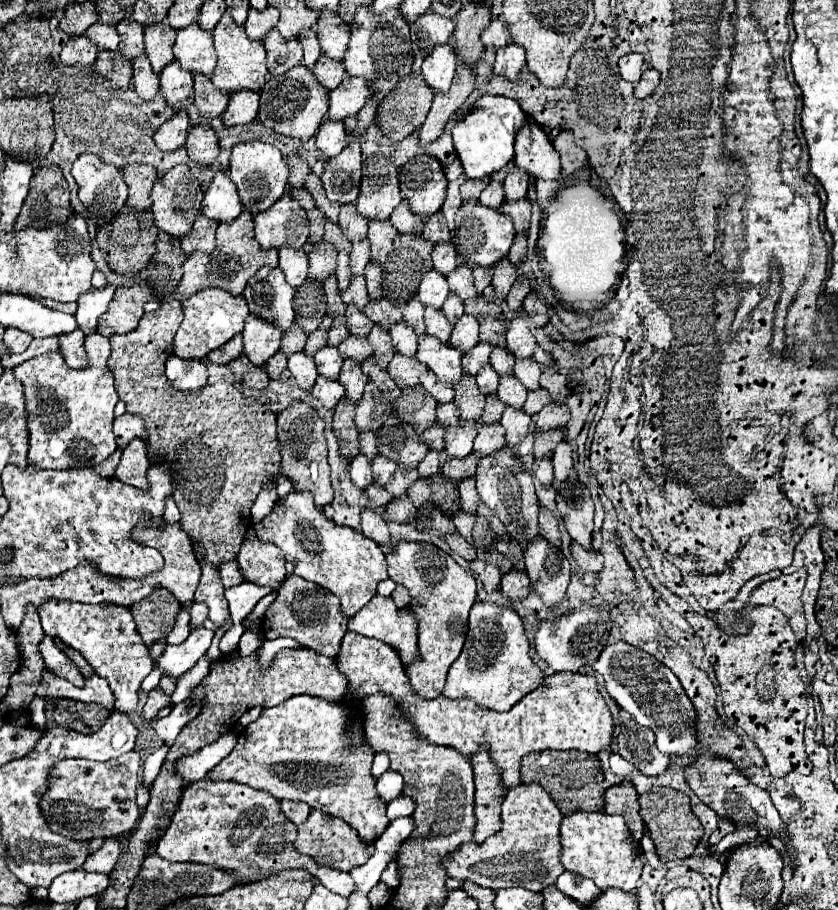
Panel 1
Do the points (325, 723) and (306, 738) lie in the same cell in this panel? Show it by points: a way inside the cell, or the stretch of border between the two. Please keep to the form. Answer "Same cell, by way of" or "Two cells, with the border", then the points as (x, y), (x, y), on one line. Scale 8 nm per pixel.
Same cell, by way of (315, 731)

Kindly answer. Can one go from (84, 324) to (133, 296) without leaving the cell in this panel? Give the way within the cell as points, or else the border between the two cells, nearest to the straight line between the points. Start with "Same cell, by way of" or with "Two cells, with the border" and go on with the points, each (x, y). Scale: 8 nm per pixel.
Two cells, with the border (96, 333), (97, 322), (105, 314), (109, 304), (113, 301), (117, 288)

